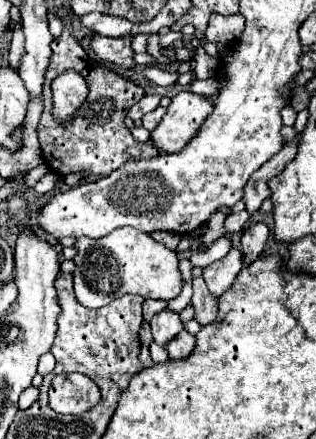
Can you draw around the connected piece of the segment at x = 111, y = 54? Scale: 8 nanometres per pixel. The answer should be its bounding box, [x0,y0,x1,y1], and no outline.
[90,33,136,69]

